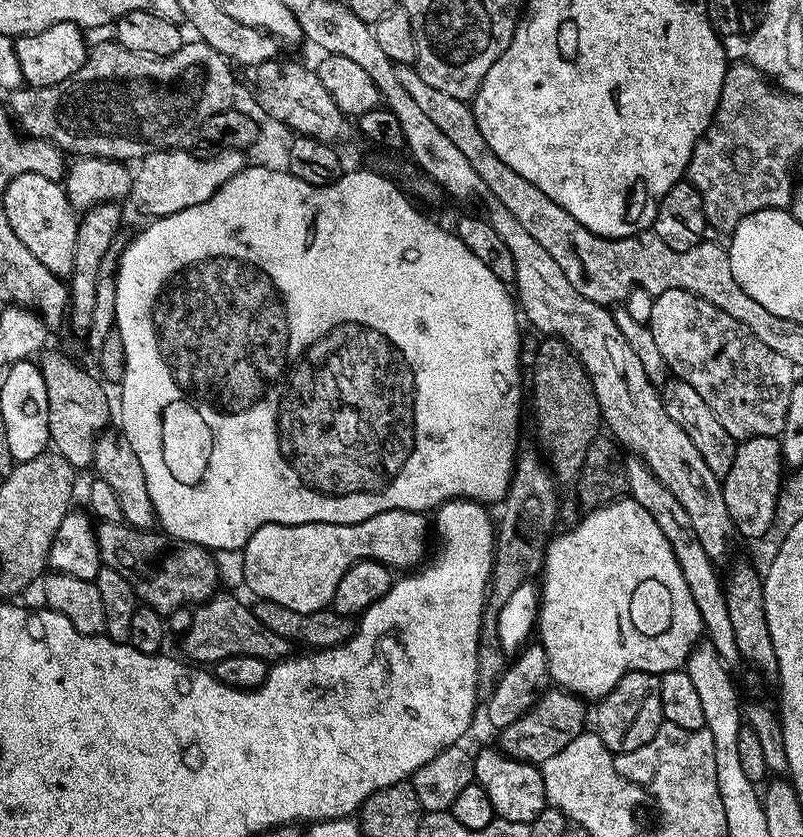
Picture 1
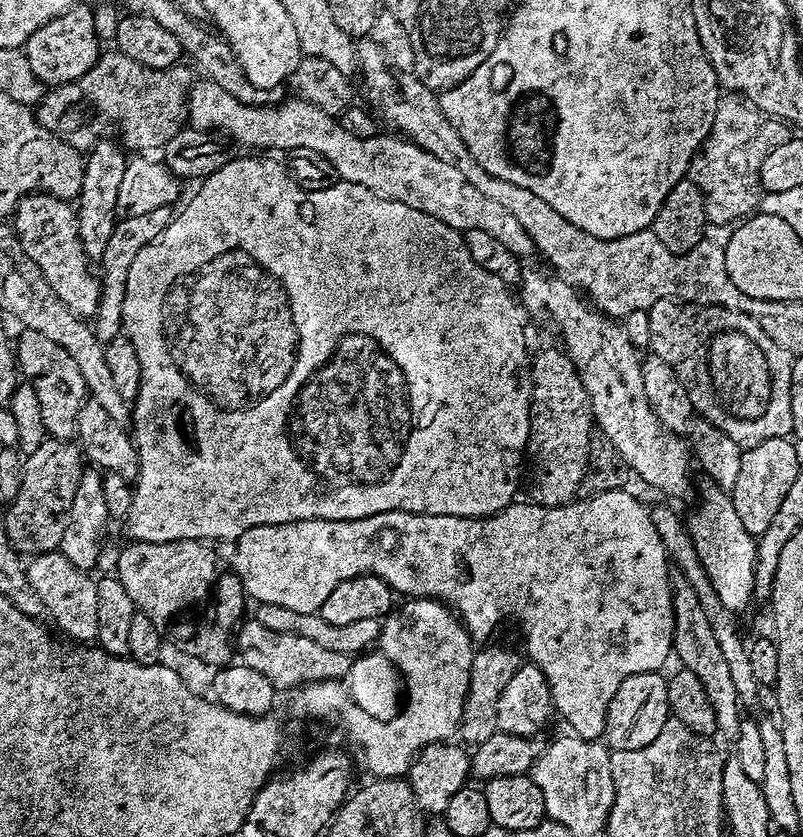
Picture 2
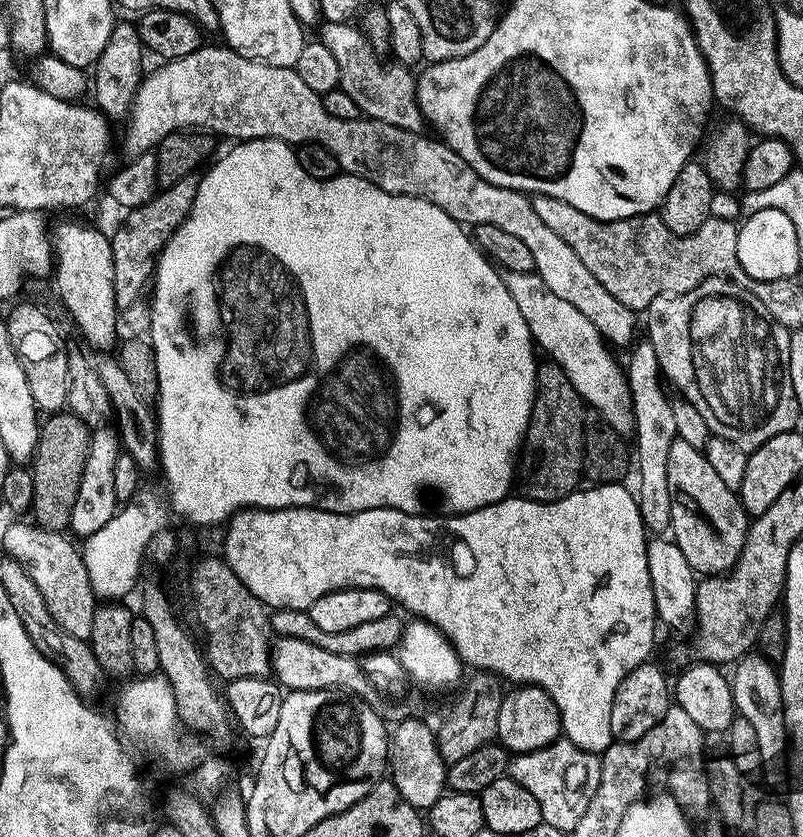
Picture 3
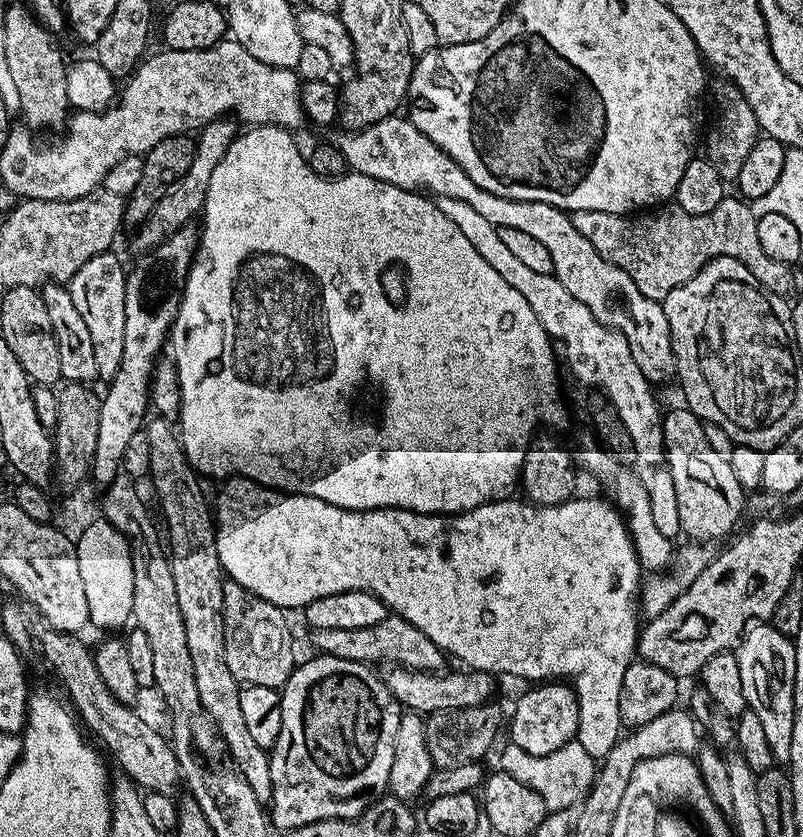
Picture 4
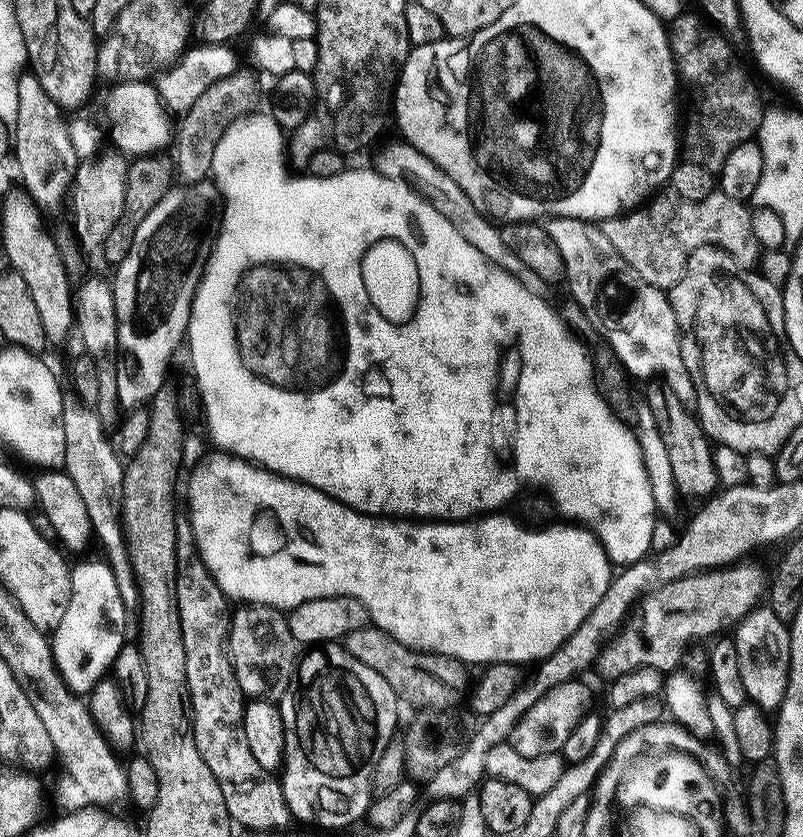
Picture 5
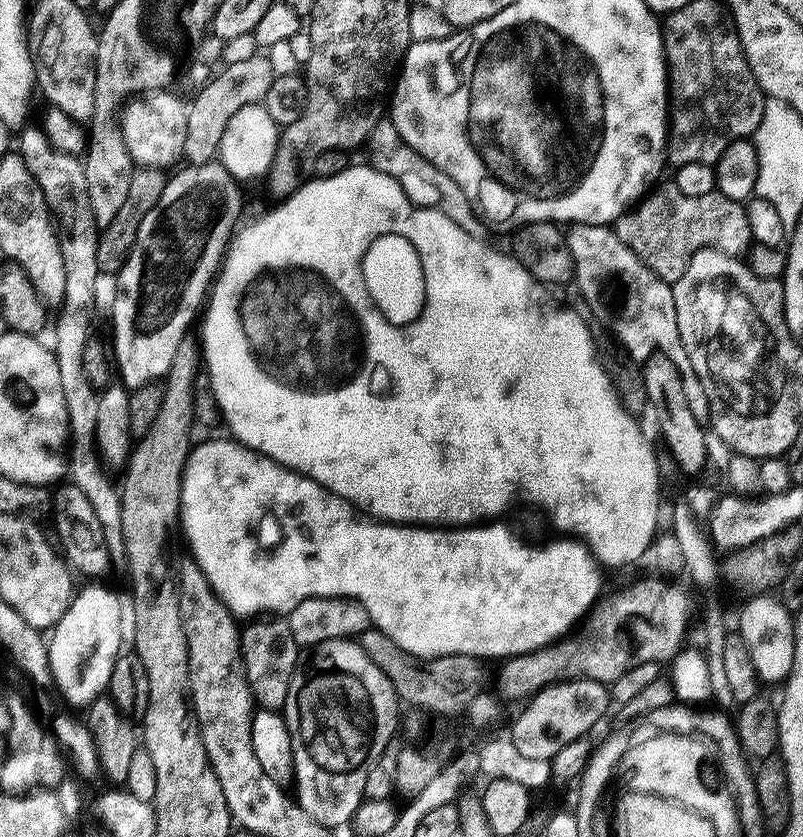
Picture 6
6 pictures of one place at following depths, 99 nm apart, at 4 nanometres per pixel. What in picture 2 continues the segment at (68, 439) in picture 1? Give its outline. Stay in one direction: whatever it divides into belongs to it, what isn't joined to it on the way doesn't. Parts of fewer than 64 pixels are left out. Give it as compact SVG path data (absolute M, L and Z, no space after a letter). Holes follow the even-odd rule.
M24 328L21 333L18 364L23 375L37 392L43 425L52 434L71 433L76 423L76 416L89 395L79 364L71 351L62 344L54 342L54 338L46 338L46 334L34 328Z

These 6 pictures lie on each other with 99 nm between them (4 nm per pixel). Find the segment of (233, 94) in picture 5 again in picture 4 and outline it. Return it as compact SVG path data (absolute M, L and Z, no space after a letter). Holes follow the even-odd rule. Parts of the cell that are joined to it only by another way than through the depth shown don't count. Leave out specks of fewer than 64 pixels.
M232 118L211 120L209 124L205 124L203 128L199 129L198 135L195 137L196 149L193 154L193 164L189 166L188 172L182 174L168 193L157 202L148 219L135 229L136 237L132 240L134 247L155 249L160 241L167 239L177 229L185 227L190 222L188 220L201 215L206 190L210 186L210 174L214 174L214 170L218 170L218 162L222 162L226 150L236 141L237 135L238 124Z

